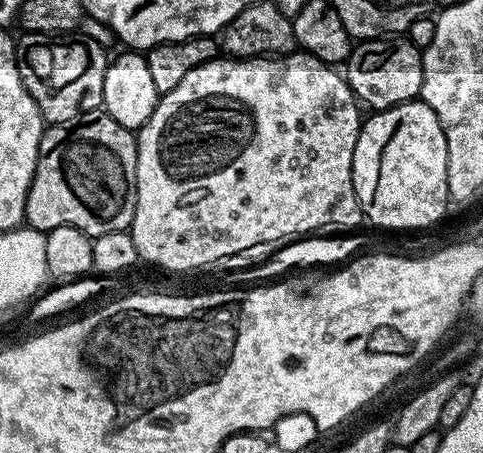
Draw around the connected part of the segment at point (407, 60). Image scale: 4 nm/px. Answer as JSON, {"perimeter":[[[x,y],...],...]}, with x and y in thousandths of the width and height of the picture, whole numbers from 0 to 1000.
{"perimeter":[[[841,82],[747,88],[712,141],[712,172],[743,230],[758,234],[760,227],[768,247],[801,245],[872,212],[874,113]]]}

